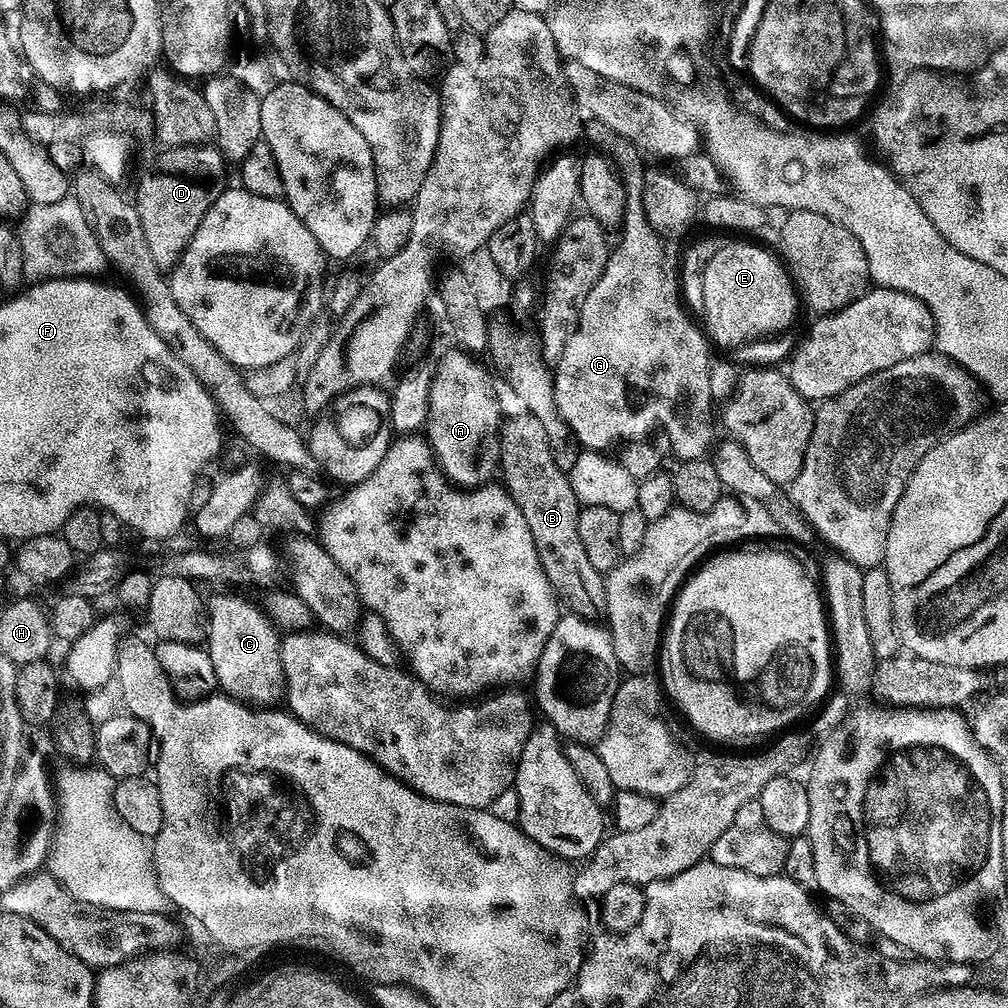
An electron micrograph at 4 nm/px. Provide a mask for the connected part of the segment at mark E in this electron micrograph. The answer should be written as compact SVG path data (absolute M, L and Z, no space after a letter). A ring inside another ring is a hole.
M729 242L705 268L702 324L713 345L735 350L740 345L774 337L791 329L798 292L785 265L756 244Z

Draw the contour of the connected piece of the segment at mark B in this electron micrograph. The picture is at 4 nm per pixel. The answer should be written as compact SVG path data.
M527 414L512 416L509 420L507 417L499 426L498 439L498 468L504 471L503 487L512 495L518 510L522 510L530 534L534 534L534 546L552 591L571 615L593 622L603 621L608 615L605 577L594 570L590 558L586 558L586 550L582 550L582 538L578 538L578 514L582 505L570 486L567 471L558 466L557 453L546 438L546 430L542 430L542 422Z

